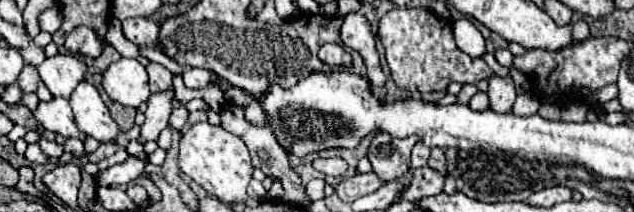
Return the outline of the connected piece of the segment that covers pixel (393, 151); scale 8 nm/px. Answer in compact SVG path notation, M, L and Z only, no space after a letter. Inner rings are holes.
M386 131L376 133L368 147L368 159L372 163L374 173L384 181L402 179L402 175L408 173L410 151L418 141L418 135L394 139L392 135L386 135Z

